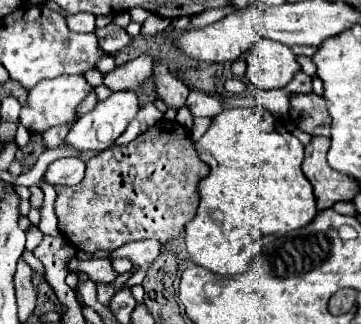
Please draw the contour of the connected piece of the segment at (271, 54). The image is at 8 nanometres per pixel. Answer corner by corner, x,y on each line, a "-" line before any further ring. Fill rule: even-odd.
261,39
247,55
247,79
257,89
285,87
293,75
301,69
293,51
277,41

